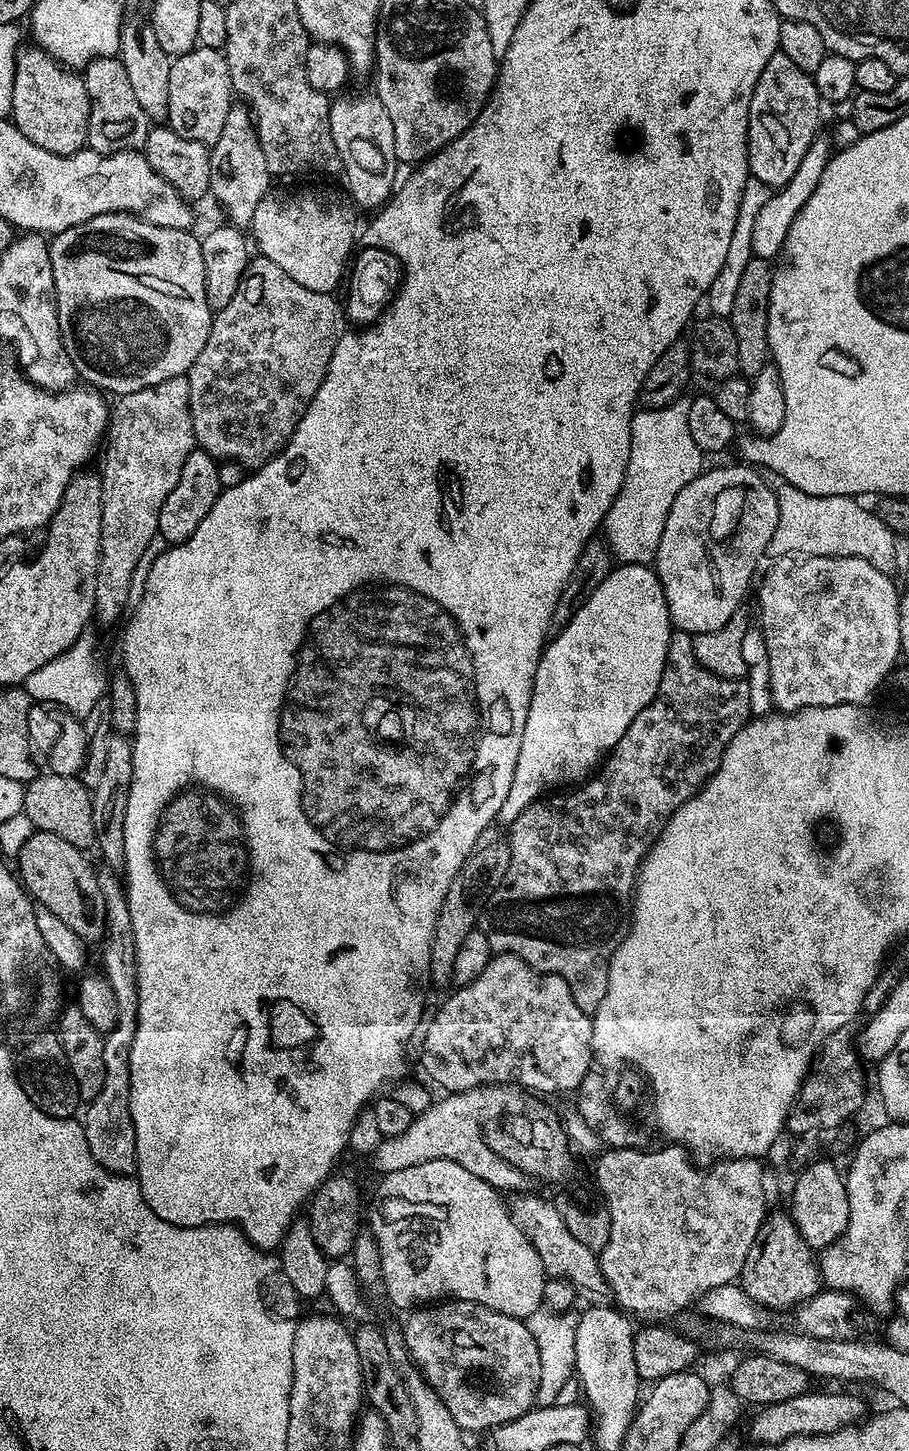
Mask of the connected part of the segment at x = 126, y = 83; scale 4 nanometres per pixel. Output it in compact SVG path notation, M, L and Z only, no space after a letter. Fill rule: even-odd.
M104 56L100 60L92 60L87 68L83 69L84 85L90 98L90 122L88 123L87 147L94 152L101 152L109 156L115 152L134 152L143 149L150 121L142 110L134 89L130 87L130 77L126 75L126 66L116 56Z

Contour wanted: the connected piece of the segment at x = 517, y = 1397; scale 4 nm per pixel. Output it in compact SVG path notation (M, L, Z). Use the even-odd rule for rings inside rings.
M448 1300L447 1302L433 1303L431 1306L420 1306L415 1310L409 1311L407 1316L408 1321L402 1324L402 1331L404 1334L404 1345L408 1347L411 1363L415 1364L424 1380L438 1394L438 1398L446 1404L446 1410L450 1410L450 1414L454 1414L454 1422L458 1422L458 1426L465 1434L484 1431L484 1433L487 1433L493 1428L502 1426L506 1422L526 1414L537 1403L536 1391L540 1386L539 1348L535 1344L535 1340L531 1336L525 1321L515 1320L512 1316L498 1314L486 1306L475 1304L474 1302L466 1302L465 1300Z

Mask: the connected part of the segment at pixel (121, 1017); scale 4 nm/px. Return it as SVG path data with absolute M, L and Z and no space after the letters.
M108 870L101 871L100 877L100 889L102 890L102 898L104 899L104 935L102 937L102 945L104 949L100 952L100 960L104 963L102 968L102 974L108 980L110 990L114 990L114 999L118 1002L118 1019L114 1022L114 1030L110 1030L104 1036L104 1061L106 1062L106 1082L102 1082L102 1090L98 1090L98 1098L87 1101L86 1107L82 1112L82 1123L84 1125L84 1133L86 1134L86 1146L90 1146L90 1154L94 1154L94 1158L104 1167L105 1172L112 1172L115 1176L132 1176L136 1171L136 1135L134 1134L134 1122L130 1118L130 1074L128 1073L128 1063L130 1062L130 1046L134 1046L134 1030L136 1029L136 1023L138 1022L138 990L136 989L136 955L134 954L134 936L132 934L132 927L130 926L130 912L128 910L128 900L124 897L124 889L121 881L116 880L112 876L113 873Z

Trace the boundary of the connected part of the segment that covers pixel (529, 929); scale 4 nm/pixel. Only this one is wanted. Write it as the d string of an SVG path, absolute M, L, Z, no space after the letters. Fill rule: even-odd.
M673 631L672 641L666 654L665 671L656 691L656 698L641 710L638 718L634 718L634 722L630 722L626 734L622 734L622 738L608 753L599 771L583 781L575 790L565 791L568 792L565 796L552 794L547 798L535 800L530 806L526 806L526 810L522 810L522 814L518 814L518 818L507 829L508 841L510 842L510 866L506 870L506 878L484 903L484 910L480 913L478 921L479 931L486 934L493 953L517 956L522 958L522 962L526 962L539 972L549 972L562 977L570 986L570 994L574 994L574 1002L578 1002L578 1010L589 1014L596 1013L598 1006L602 1006L602 998L606 998L608 964L618 950L620 943L624 941L624 935L630 927L630 917L634 907L634 885L640 871L640 865L644 863L644 858L648 854L648 849L660 837L669 818L690 797L696 795L703 788L709 776L716 773L724 757L726 746L734 738L734 734L738 734L738 730L742 730L742 726L748 723L751 716L750 690L747 679L731 680L715 676L713 672L707 672L705 668L700 667L698 658L694 654L692 636L687 632Z

